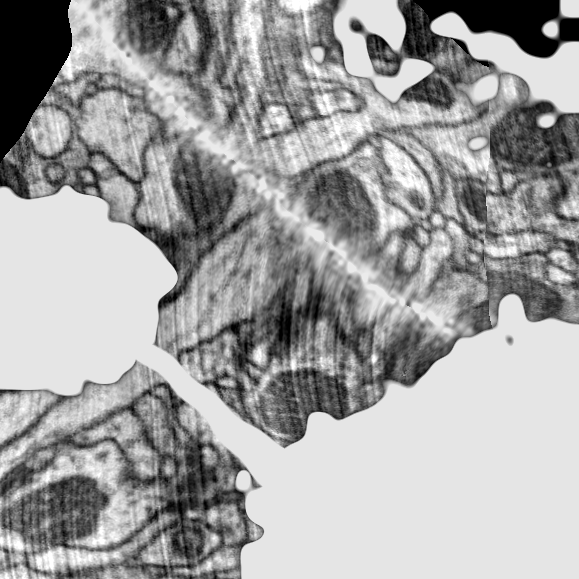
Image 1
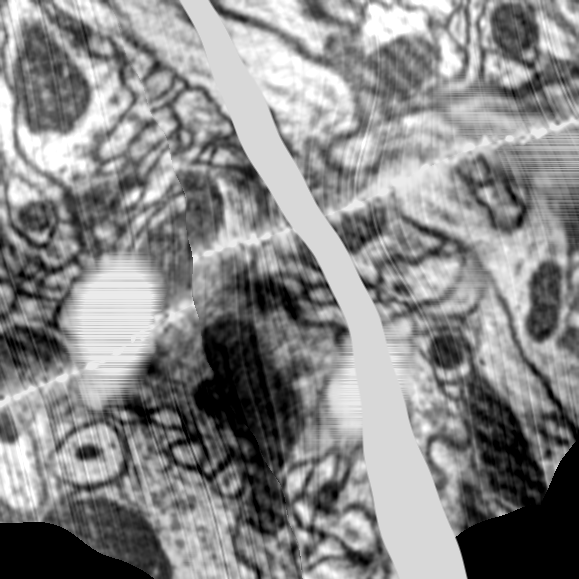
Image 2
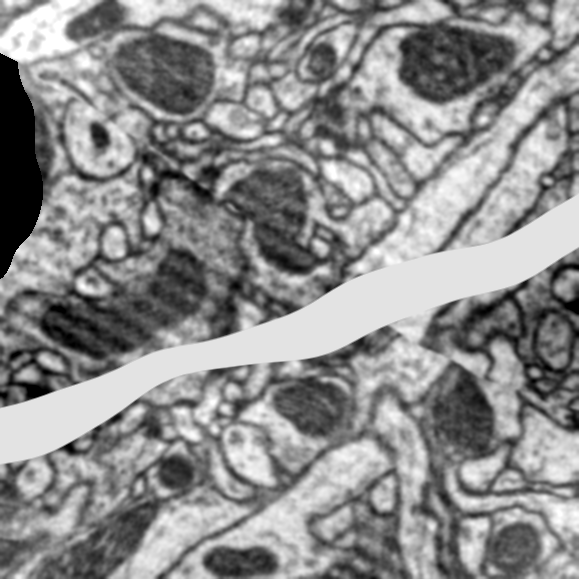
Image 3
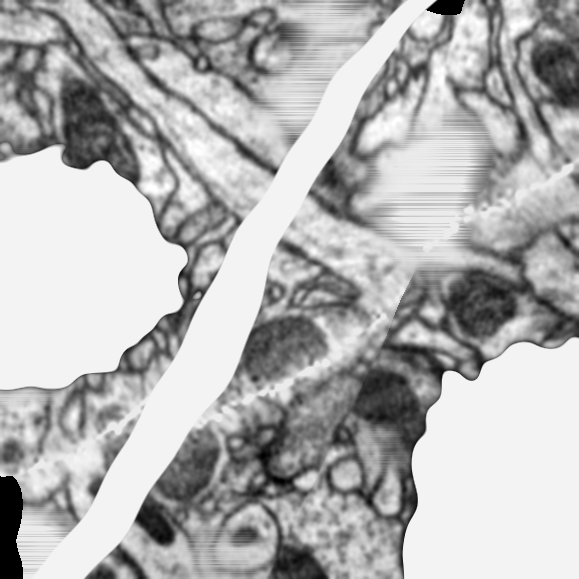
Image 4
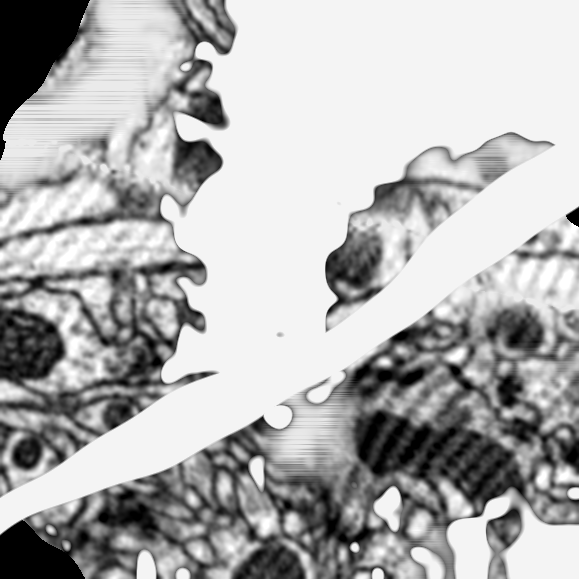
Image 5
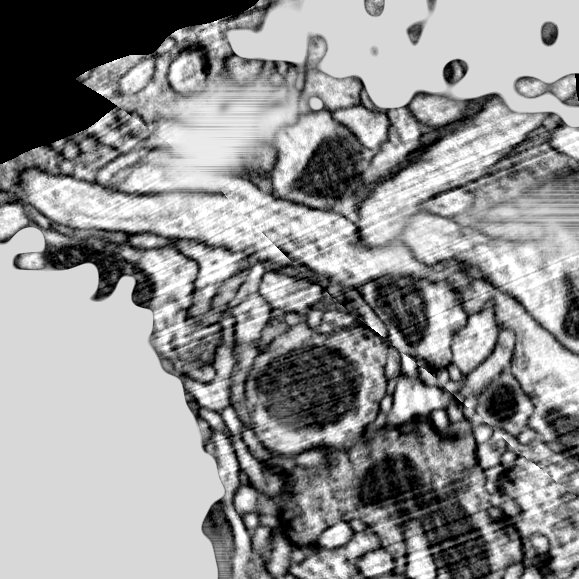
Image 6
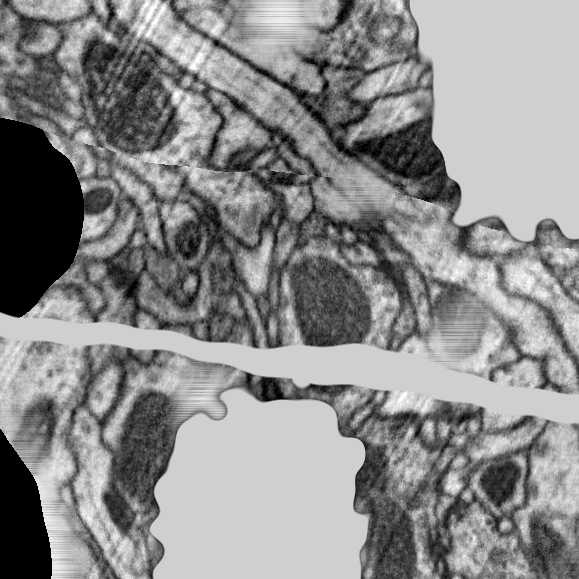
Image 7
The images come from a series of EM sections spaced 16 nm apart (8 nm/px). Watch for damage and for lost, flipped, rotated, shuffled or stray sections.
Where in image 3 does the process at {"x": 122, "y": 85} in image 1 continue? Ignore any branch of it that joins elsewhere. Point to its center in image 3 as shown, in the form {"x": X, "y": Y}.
{"x": 570, "y": 491}

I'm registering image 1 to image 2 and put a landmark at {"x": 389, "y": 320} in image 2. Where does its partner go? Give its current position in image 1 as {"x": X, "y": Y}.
{"x": 449, "y": 240}

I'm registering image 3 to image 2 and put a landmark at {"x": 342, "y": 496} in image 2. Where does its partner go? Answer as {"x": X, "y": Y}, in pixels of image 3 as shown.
{"x": 63, "y": 456}

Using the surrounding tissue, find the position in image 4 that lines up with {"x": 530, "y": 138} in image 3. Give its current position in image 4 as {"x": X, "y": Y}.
{"x": 159, "y": 77}

